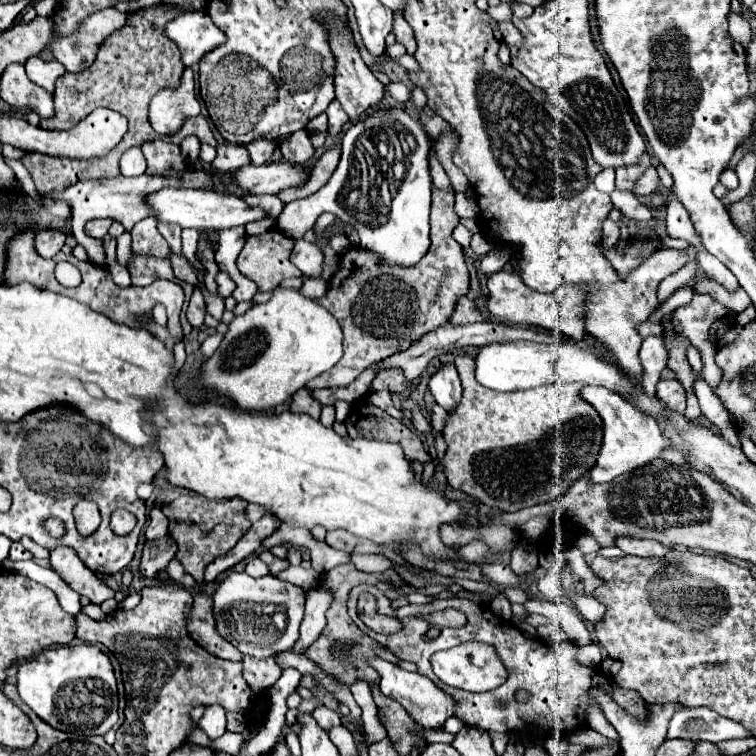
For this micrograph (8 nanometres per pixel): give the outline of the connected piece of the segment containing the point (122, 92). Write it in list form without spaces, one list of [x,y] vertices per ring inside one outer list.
[[[162,4],[128,12],[126,14],[128,22],[98,46],[96,60],[88,70],[76,74],[66,72],[56,80],[56,90],[52,94],[56,114],[52,118],[40,120],[40,126],[54,130],[68,130],[74,128],[82,118],[86,118],[94,108],[108,106],[110,110],[116,110],[128,118],[130,126],[124,138],[124,150],[130,146],[142,146],[144,142],[156,138],[180,144],[190,134],[196,134],[200,142],[216,146],[212,130],[202,114],[188,118],[182,124],[182,128],[172,136],[162,136],[162,134],[158,136],[148,122],[148,104],[152,96],[162,88],[180,86],[180,78],[184,72],[184,64],[180,62],[180,50],[176,42],[168,42],[168,38],[164,38],[164,26],[174,16],[180,16],[178,10],[164,10]]]

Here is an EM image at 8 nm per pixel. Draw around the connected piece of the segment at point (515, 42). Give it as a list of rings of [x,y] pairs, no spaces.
[[[502,22],[502,24],[500,24],[500,30],[502,30],[504,40],[506,40],[508,44],[512,44],[512,46],[516,46],[516,48],[520,48],[520,46],[522,46],[524,36],[516,30],[516,26],[512,26],[510,22]]]

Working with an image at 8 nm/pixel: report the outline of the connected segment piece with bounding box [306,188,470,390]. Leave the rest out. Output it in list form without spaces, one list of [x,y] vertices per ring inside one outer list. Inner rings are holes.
[[[434,188],[432,190],[432,214],[430,214],[432,244],[430,244],[430,250],[426,252],[426,256],[416,266],[404,268],[404,266],[384,264],[380,254],[372,254],[372,250],[364,250],[360,246],[352,246],[352,248],[348,248],[348,252],[340,254],[338,270],[328,282],[328,292],[322,298],[318,298],[318,302],[340,322],[340,328],[344,332],[344,356],[332,370],[328,370],[328,372],[320,374],[318,378],[314,378],[312,382],[308,382],[308,386],[306,386],[308,390],[348,386],[368,366],[372,366],[396,352],[406,350],[412,342],[420,340],[426,332],[436,330],[438,326],[448,322],[456,300],[468,292],[468,282],[470,282],[468,268],[464,264],[462,246],[452,238],[452,230],[458,226],[458,222],[460,222],[460,218],[458,218],[458,214],[454,214],[454,192],[442,192],[442,190]]]

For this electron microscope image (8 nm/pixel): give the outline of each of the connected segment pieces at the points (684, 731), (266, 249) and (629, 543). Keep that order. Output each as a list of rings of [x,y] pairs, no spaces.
[[[680,704],[680,710],[674,712],[670,726],[668,726],[668,738],[682,738],[682,740],[708,740],[712,744],[730,740],[730,738],[748,738],[750,732],[744,730],[738,722],[732,722],[714,710],[708,710],[706,706],[684,706]]]
[[[273,228],[262,235],[248,236],[238,256],[238,270],[254,280],[262,292],[276,288],[284,278],[300,278],[302,272],[292,266],[290,252],[294,240]]]
[[[618,538],[616,546],[632,556],[654,556],[654,558],[664,558],[672,550],[670,546],[664,546],[656,540],[638,540],[638,538]]]

